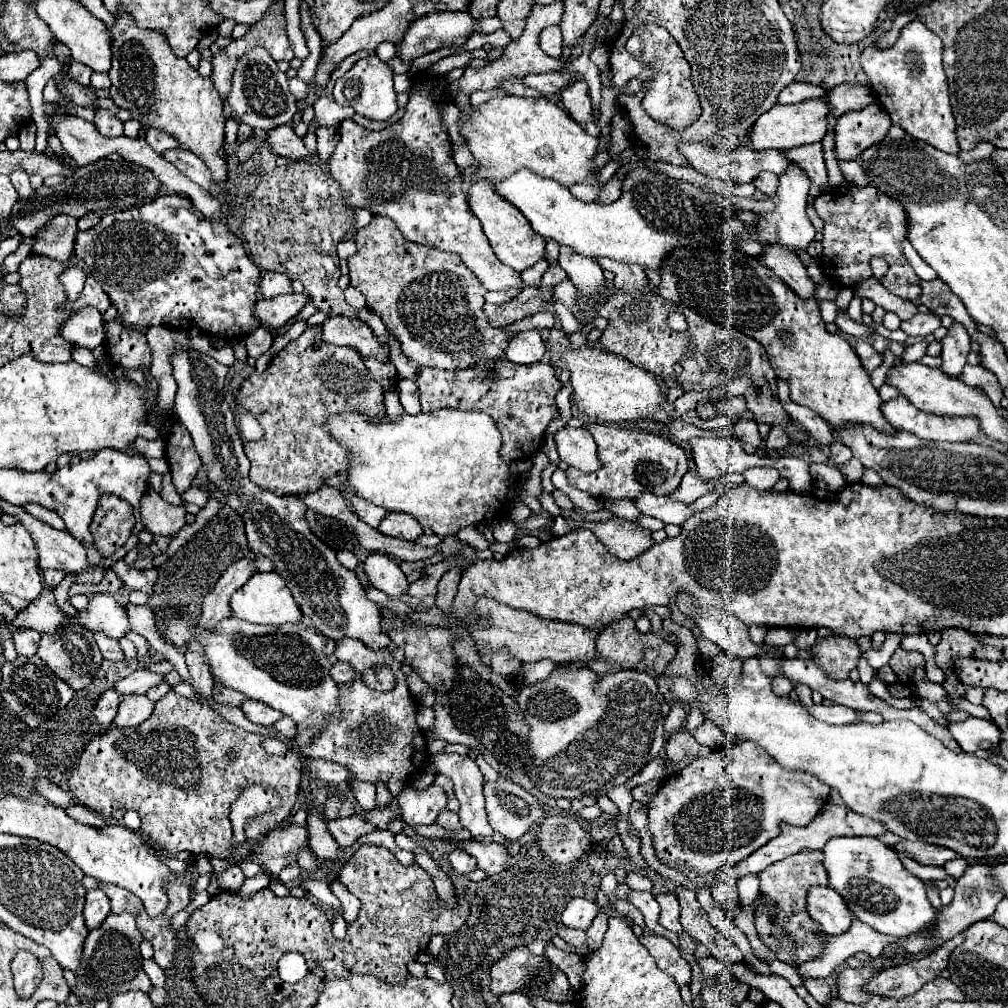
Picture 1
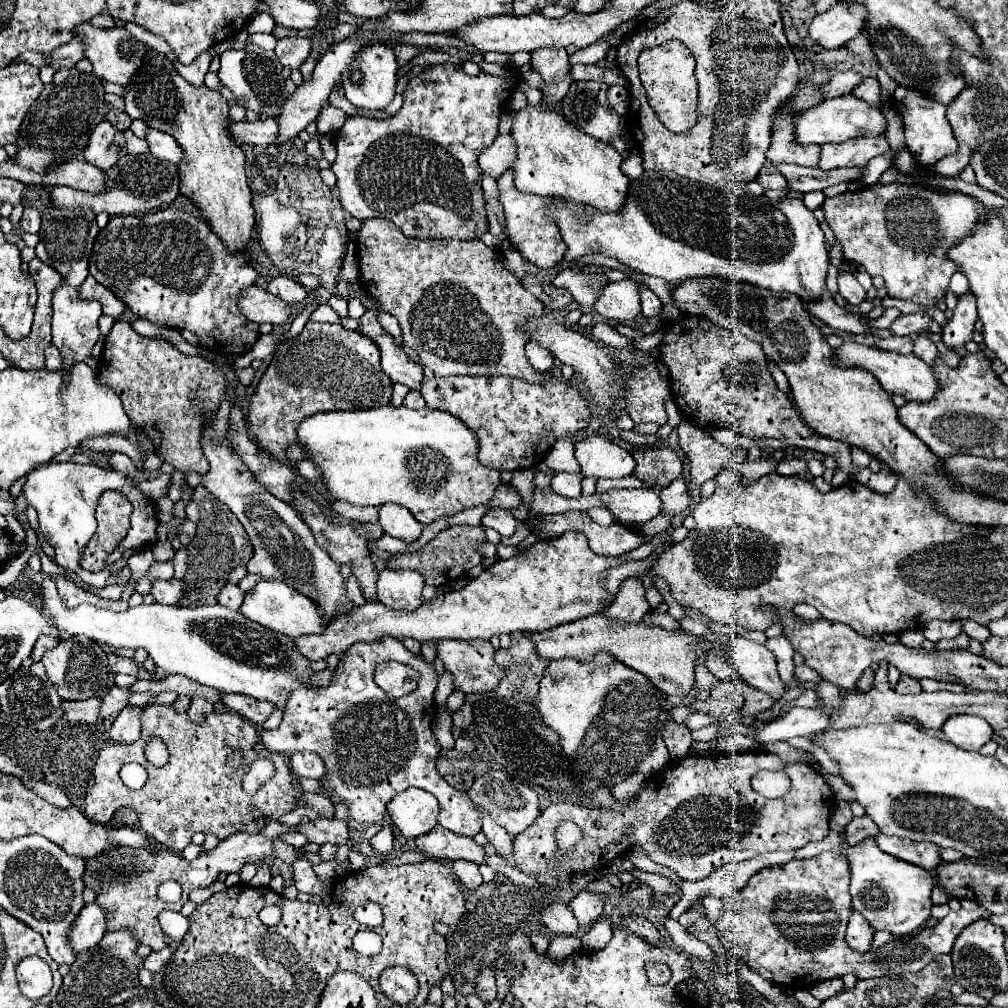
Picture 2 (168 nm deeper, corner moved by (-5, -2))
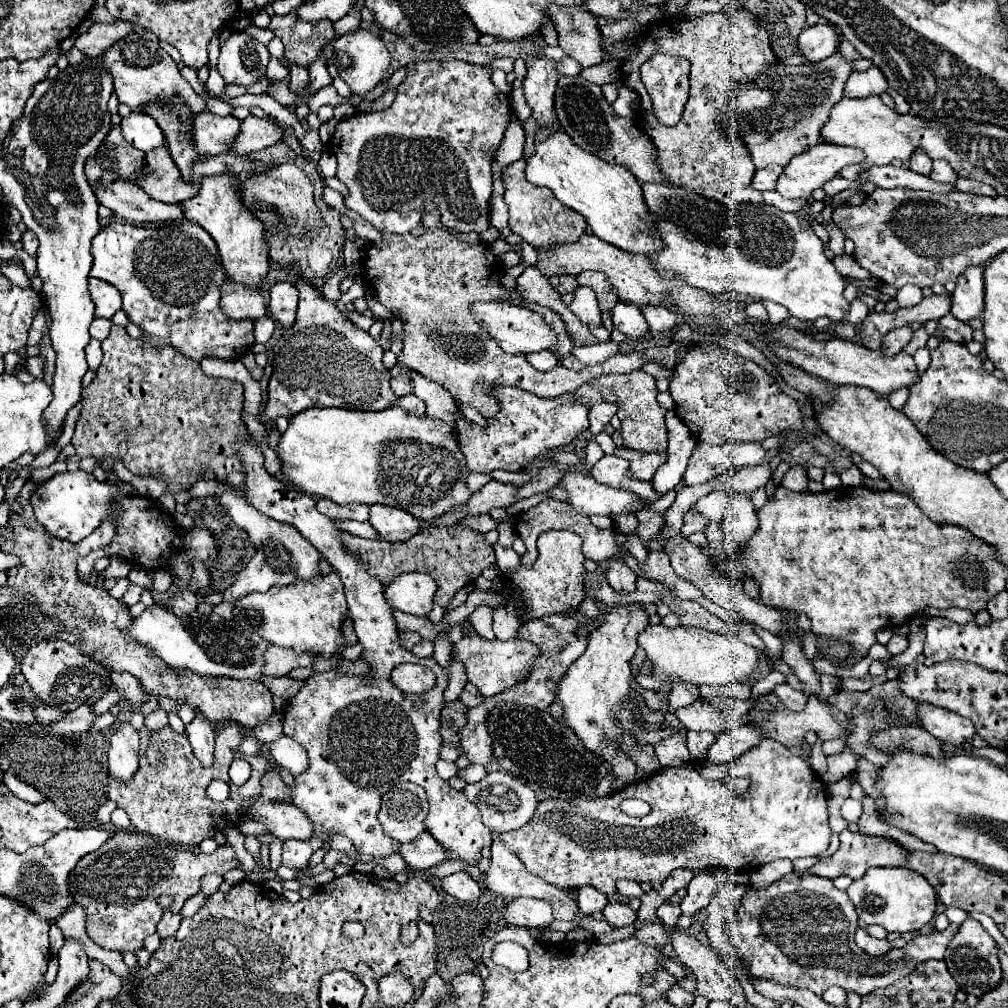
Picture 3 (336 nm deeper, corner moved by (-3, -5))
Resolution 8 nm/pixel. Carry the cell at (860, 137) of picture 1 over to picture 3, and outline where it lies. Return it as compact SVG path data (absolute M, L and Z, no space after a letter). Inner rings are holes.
M819 143L815 147L811 147L805 153L799 153L793 157L793 161L789 161L789 165L785 165L783 173L777 179L777 191L783 197L809 197L813 193L813 189L823 187L823 183L827 183L829 179L833 179L845 165L859 165L863 163L865 153L861 149L853 149L853 147L839 147L839 145L825 145Z

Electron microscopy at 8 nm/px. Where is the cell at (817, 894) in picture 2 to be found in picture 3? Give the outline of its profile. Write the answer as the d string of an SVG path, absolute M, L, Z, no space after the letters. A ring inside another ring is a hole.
M795 873L785 875L765 889L747 889L737 915L725 925L725 933L733 947L747 959L753 977L809 989L815 995L823 995L829 987L839 985L861 997L903 979L921 961L943 959L957 929L959 925L951 923L945 931L911 939L903 949L891 949L883 957L871 957L853 941L855 907L847 893L839 891L829 879L817 875L799 877Z

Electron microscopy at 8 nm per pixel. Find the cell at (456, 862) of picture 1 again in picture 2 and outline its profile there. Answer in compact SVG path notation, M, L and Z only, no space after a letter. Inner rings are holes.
M455 860L453 862L453 872L457 876L457 880L469 890L475 890L481 886L481 874L477 870L477 864L467 862L467 860Z

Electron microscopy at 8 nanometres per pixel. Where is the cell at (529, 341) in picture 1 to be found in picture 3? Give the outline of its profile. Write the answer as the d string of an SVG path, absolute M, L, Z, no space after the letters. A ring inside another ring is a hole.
M543 349L543 353L531 353L527 355L527 361L537 369L537 371L551 371L553 367L557 367L559 359L553 351Z

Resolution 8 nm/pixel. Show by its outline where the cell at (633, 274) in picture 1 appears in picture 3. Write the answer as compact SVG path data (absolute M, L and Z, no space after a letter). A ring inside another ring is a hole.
M645 307L643 315L649 323L649 329L655 333L667 333L677 325L677 315L665 307Z

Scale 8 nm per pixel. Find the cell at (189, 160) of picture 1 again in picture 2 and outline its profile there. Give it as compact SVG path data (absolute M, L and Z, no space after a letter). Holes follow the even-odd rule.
M149 130L145 140L149 142L149 152L161 160L167 160L167 162L173 162L177 168L183 166L183 160L185 160L185 154L181 150L181 146L175 142L175 138L171 138L169 134L165 132L159 132L159 130Z

